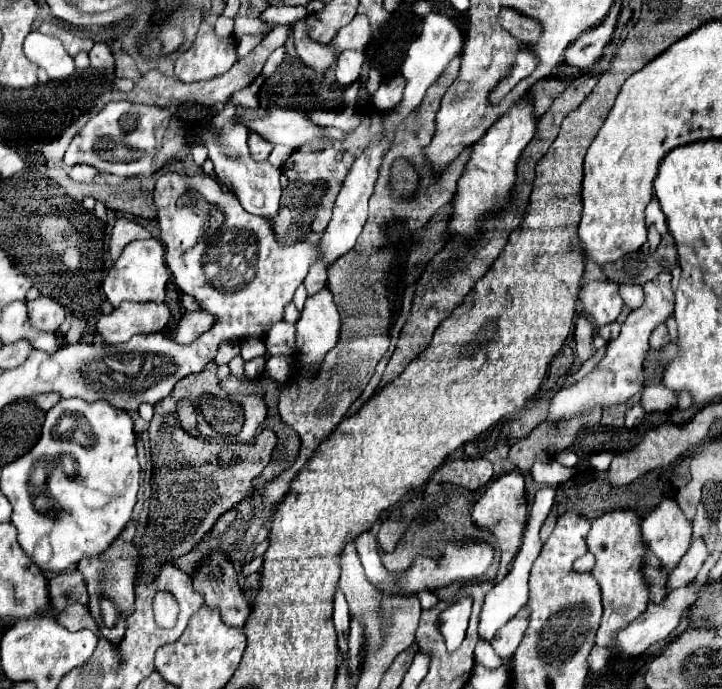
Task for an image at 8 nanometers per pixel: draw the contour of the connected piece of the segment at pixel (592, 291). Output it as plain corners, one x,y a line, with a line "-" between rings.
589,281
583,285
579,297
583,315
587,315
597,327
613,323
623,307
619,285
613,281

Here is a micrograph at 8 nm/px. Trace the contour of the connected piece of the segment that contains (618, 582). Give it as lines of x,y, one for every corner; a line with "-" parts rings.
615,509
603,513
591,523
587,547
595,555
595,567
591,575
601,585
605,609
595,641
601,647
613,647
615,633
619,629
625,629
631,621
635,621
647,609
649,603
649,583
641,573
647,545
643,545
639,515
629,509

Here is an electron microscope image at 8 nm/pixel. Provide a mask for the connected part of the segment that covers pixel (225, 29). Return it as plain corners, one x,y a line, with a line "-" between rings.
219,17
217,23
215,23
215,31
219,37
229,37
233,35
233,19
227,19
227,17

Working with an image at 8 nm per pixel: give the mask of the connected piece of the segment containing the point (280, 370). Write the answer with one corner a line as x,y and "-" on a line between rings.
269,357
265,365
265,375
275,379
277,383
285,383
289,375
289,359
287,357

